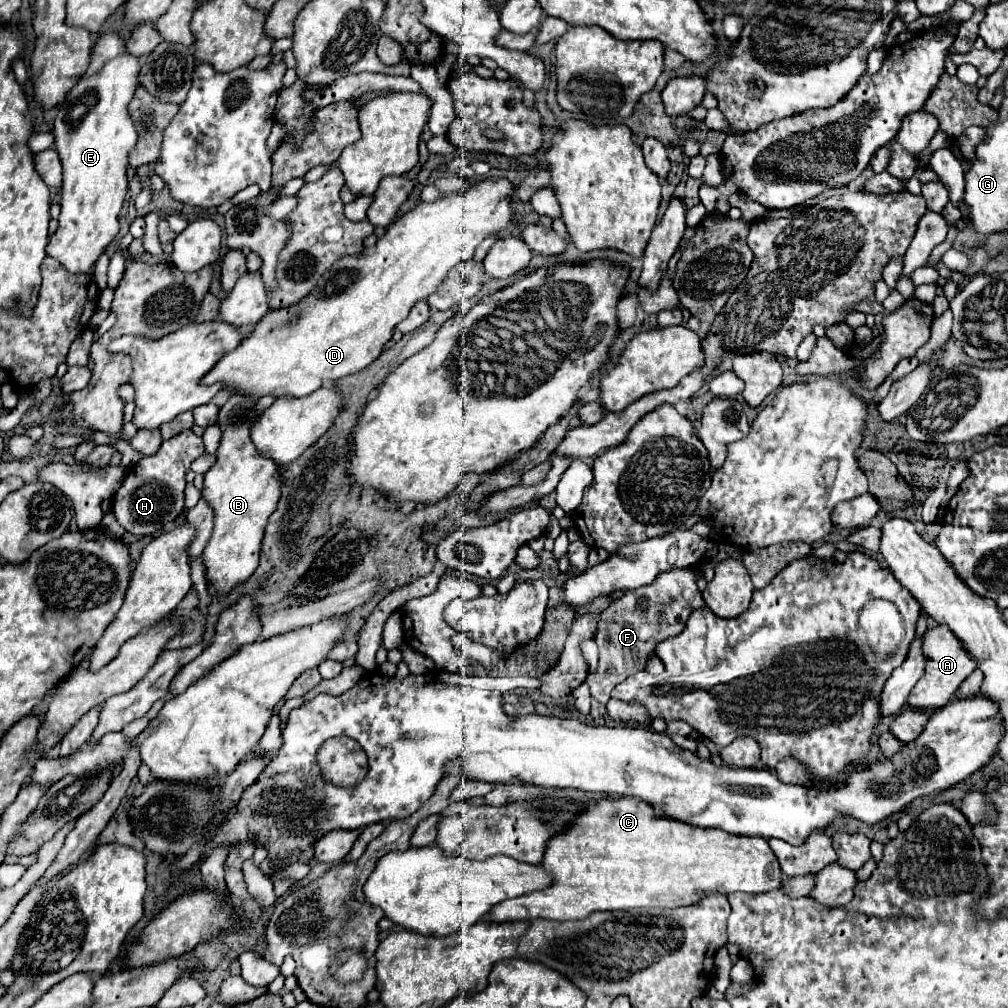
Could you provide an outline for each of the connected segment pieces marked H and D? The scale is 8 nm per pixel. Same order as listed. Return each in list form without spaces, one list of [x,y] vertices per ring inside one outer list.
[[[185,430],[161,444],[161,450],[155,456],[141,458],[133,464],[123,480],[123,486],[115,492],[113,498],[113,514],[117,522],[131,534],[151,536],[161,530],[165,522],[173,522],[183,510],[183,490],[185,490],[185,474],[195,458],[205,454],[203,440],[193,434],[193,430]]]
[[[487,178],[475,184],[465,194],[445,194],[445,198],[433,204],[419,202],[413,210],[405,212],[391,226],[387,226],[385,234],[377,238],[375,246],[363,248],[361,254],[339,258],[319,278],[317,286],[305,298],[291,306],[269,310],[241,340],[241,344],[229,354],[225,354],[215,364],[211,374],[205,374],[201,384],[211,386],[221,382],[223,388],[229,392],[255,398],[267,394],[275,398],[303,398],[319,390],[321,386],[333,384],[343,376],[367,368],[383,352],[383,346],[391,340],[395,326],[407,318],[415,302],[425,300],[429,294],[433,294],[435,286],[443,282],[451,266],[459,266],[459,262],[473,258],[475,248],[485,238],[497,234],[499,230],[511,224],[511,220],[515,218],[515,210],[513,200],[509,200],[509,196],[513,196],[513,192],[515,188],[509,180]]]

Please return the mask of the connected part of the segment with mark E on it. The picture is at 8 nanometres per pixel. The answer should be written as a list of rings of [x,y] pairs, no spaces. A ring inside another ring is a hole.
[[[105,32],[93,52],[87,72],[81,82],[67,94],[67,100],[59,106],[59,114],[55,118],[55,150],[63,164],[63,186],[61,186],[61,214],[59,228],[49,238],[47,256],[61,262],[71,274],[87,274],[97,264],[99,256],[107,250],[109,242],[119,232],[119,212],[127,196],[127,166],[129,166],[129,150],[137,142],[137,130],[127,114],[127,104],[135,94],[135,86],[139,86],[139,58],[125,52],[125,42],[115,32]]]

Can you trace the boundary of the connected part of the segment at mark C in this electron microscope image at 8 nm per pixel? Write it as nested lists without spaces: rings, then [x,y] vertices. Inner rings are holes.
[[[631,796],[589,802],[571,830],[547,844],[543,868],[553,874],[549,888],[497,904],[487,920],[579,920],[597,910],[679,908],[713,890],[757,894],[777,890],[783,882],[765,838],[735,838],[723,830],[687,826],[657,816],[649,802]]]

